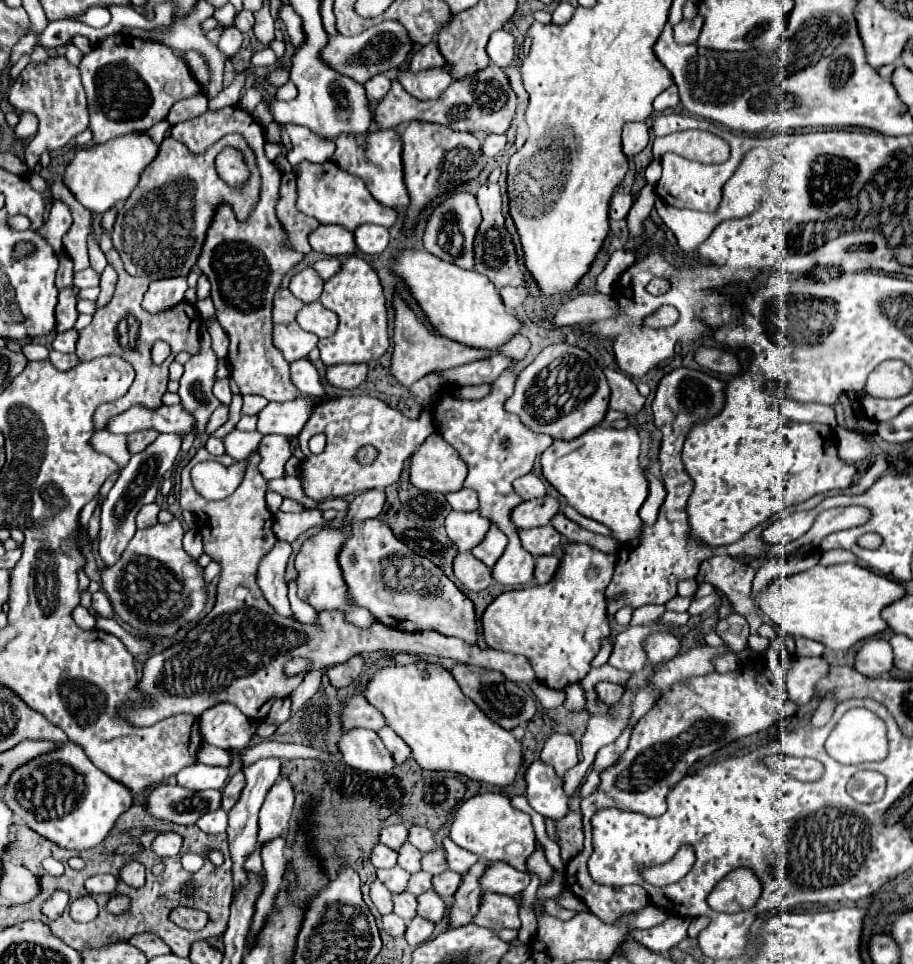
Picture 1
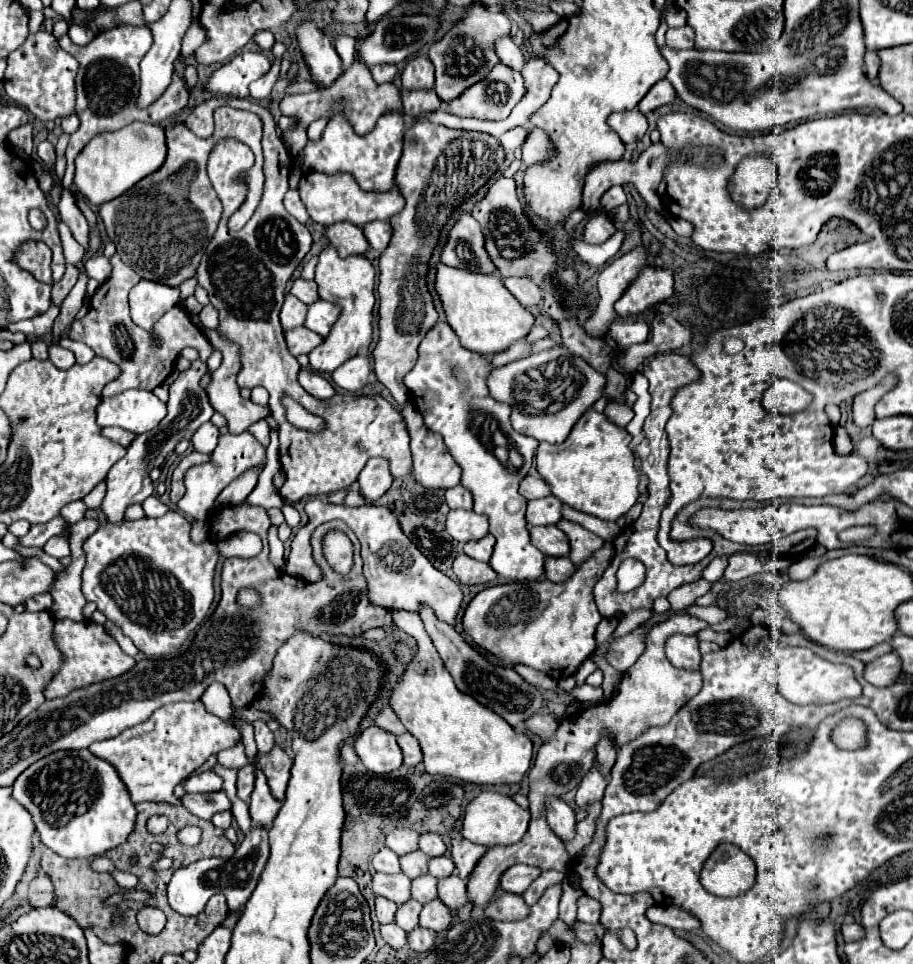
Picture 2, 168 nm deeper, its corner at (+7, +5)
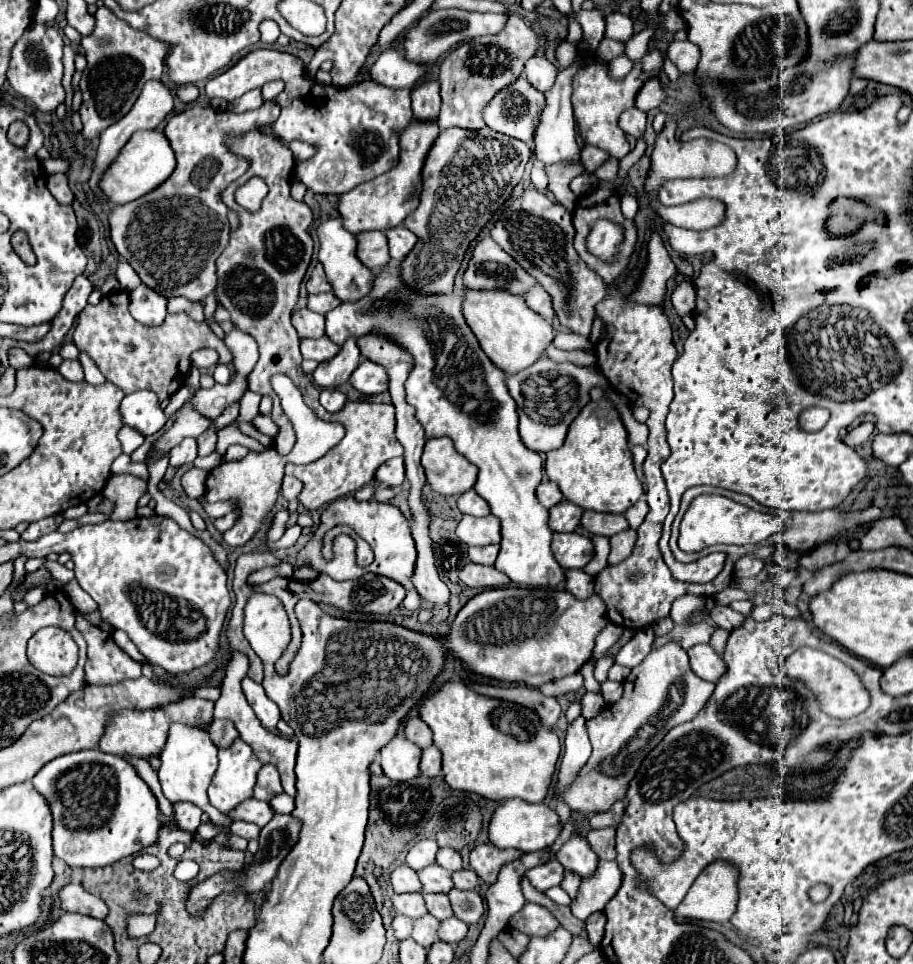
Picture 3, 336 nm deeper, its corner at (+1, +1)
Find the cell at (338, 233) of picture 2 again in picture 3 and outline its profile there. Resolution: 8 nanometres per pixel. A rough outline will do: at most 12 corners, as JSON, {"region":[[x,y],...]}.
{"region":[[360,232],[358,258],[370,270],[390,262],[384,232]]}

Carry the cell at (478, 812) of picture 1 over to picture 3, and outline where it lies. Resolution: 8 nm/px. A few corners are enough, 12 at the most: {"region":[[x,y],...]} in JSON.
{"region":[[500,804],[490,820],[498,848],[538,852],[562,824],[548,804]]}

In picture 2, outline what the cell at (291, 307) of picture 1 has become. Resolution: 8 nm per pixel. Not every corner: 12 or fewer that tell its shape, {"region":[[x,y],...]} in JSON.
{"region":[[286,294],[282,328],[302,326],[308,306],[294,294]]}

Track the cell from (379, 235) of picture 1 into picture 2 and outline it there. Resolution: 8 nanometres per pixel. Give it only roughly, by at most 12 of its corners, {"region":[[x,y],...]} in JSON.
{"region":[[388,222],[362,226],[370,248],[388,246],[392,228]]}

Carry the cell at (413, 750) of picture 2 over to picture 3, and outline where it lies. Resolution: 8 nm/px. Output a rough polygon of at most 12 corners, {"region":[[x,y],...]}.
{"region":[[436,746],[422,752],[420,772],[428,778],[440,776],[442,756]]}

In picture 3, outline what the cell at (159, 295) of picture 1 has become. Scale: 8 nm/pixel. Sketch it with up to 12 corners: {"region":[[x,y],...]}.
{"region":[[142,284],[130,314],[144,326],[166,318],[166,298]]}

